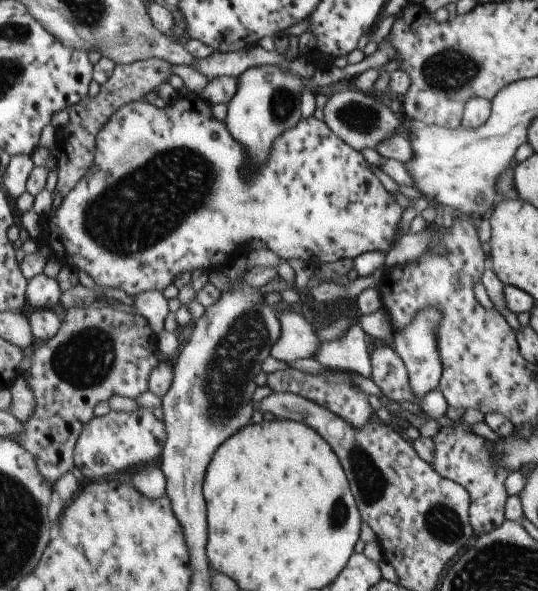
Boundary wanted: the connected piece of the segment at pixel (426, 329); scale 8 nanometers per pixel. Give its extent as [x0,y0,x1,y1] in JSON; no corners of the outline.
[391,305,441,397]

